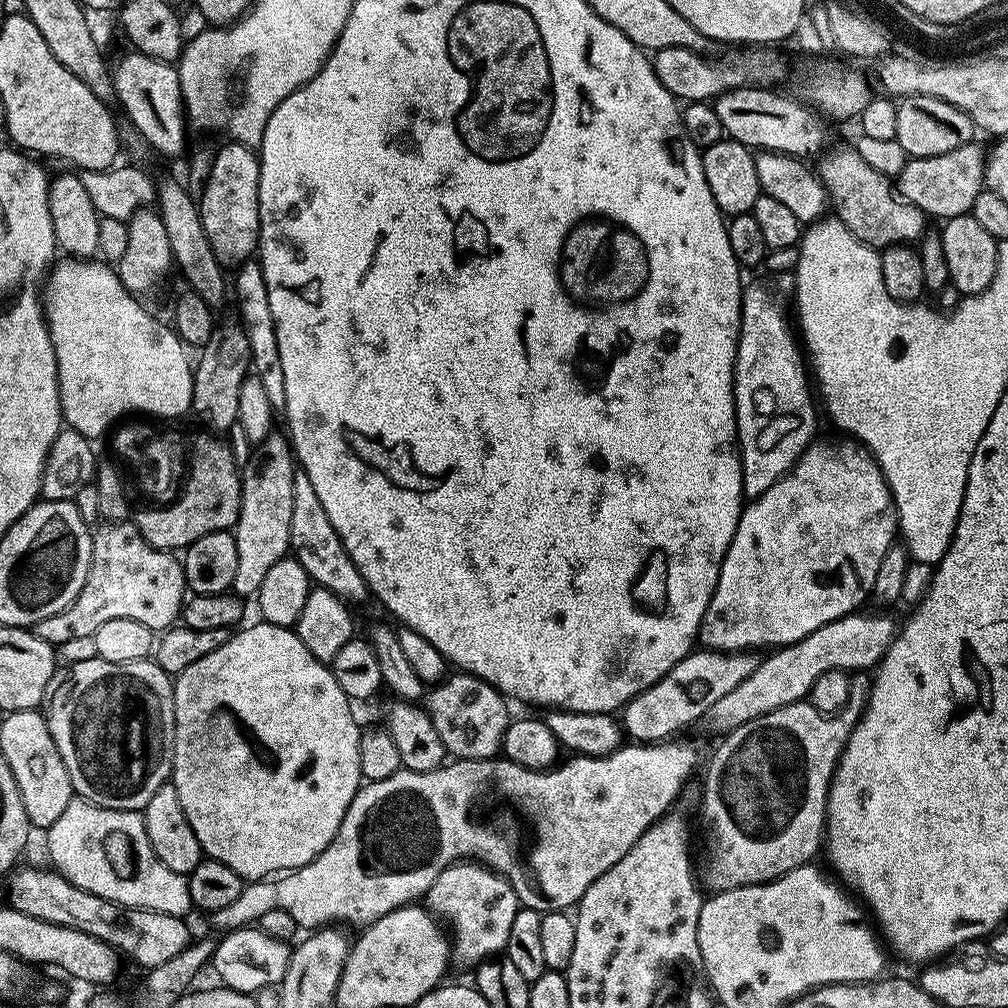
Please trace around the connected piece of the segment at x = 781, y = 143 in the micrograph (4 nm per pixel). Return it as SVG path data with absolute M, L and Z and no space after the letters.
M749 86L715 97L714 107L725 133L753 150L781 152L797 158L819 157L825 151L824 139L828 136L825 121L807 103L791 100L774 91L778 90L768 86Z

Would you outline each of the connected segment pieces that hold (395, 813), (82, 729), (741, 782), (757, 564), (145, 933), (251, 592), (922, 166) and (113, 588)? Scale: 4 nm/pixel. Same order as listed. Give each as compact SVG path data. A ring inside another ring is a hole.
M672 738L667 742L628 742L605 756L572 754L567 757L569 760L565 764L560 762L547 770L524 768L521 764L515 764L507 758L453 759L434 770L415 772L409 768L404 768L399 772L390 774L390 778L367 781L354 794L354 802L350 802L350 810L346 810L346 818L342 818L342 826L338 830L338 834L334 834L330 846L326 846L326 850L322 850L322 854L318 854L318 858L314 858L306 866L292 869L291 872L277 875L275 878L255 881L251 887L245 886L242 894L238 894L237 900L230 902L230 906L222 906L222 910L211 913L210 920L216 928L231 930L245 927L251 921L248 919L251 918L252 912L254 916L254 914L266 910L281 908L286 910L286 914L290 914L290 918L294 918L294 922L301 929L308 928L304 930L319 930L325 926L348 926L344 924L367 926L394 910L404 908L410 903L427 897L430 886L434 886L434 878L438 878L438 874L442 874L442 870L446 870L452 864L463 861L465 858L471 858L473 861L505 876L514 886L523 907L532 908L541 914L575 909L576 905L580 903L582 894L586 894L586 890L590 890L593 882L602 878L602 874L606 874L606 870L610 870L610 866L614 866L614 862L618 862L618 858L622 858L622 854L626 854L630 850L630 846L634 846L634 842L638 842L638 838L642 838L645 830L673 807L672 802L676 795L683 790L684 783L691 778L692 771L696 768L696 748L690 741L680 739Z
M149 658L138 662L106 662L102 659L94 659L90 662L78 662L73 668L67 671L57 671L48 683L48 695L46 697L46 719L50 738L54 738L54 746L58 746L58 754L62 754L62 762L66 762L66 770L70 774L73 793L77 797L86 799L92 804L97 804L103 808L113 808L114 810L126 810L127 812L140 812L150 798L164 784L169 783L172 774L172 755L176 745L176 715L174 714L174 698L172 690L174 680L169 673L160 669L160 665L155 659Z
M861 670L852 676L850 698L846 698L846 706L842 706L837 715L824 716L810 702L791 704L733 728L721 739L724 741L717 746L704 776L704 816L712 835L704 880L702 876L705 889L712 888L708 890L718 893L764 884L809 863L819 848L821 851L826 840L828 787L832 785L832 775L836 772L842 750L864 714L871 689L872 676Z
M859 442L847 443L809 444L791 472L743 505L734 538L720 564L718 586L700 623L698 640L705 649L747 652L783 648L838 618L853 615L856 607L871 597L878 565L898 536L896 503L871 452Z
M48 866L17 867L7 880L7 907L22 914L30 914L30 918L42 918L42 922L82 930L82 934L90 934L115 948L121 957L129 956L134 963L141 964L144 970L162 966L162 962L182 954L182 950L186 950L186 946L194 939L185 917L111 904L106 898L98 898L98 894L90 894L74 886L61 872Z
M265 435L248 465L243 465L240 481L240 513L234 525L238 546L238 570L234 570L231 591L241 598L255 597L274 562L290 552L290 514L294 514L294 474L296 457L287 435Z
M976 142L963 144L958 146L958 150L950 150L950 154L918 156L909 159L905 168L901 170L899 176L895 177L894 180L894 187L900 199L921 208L925 217L932 218L932 216L937 216L937 221L940 222L969 215L974 206L974 198L978 198L978 194L985 191L986 188L984 183L986 152L983 147L980 149L978 144Z
M104 522L99 527L101 528L92 532L90 570L86 574L86 582L82 582L82 590L78 590L74 602L70 602L68 608L62 609L58 614L50 614L50 618L42 618L42 622L34 625L35 634L42 638L42 642L55 646L73 638L93 636L98 626L114 618L134 618L134 622L142 622L142 626L151 628L156 634L173 627L181 619L186 603L183 563L177 557L175 560L171 551L150 546L150 542L146 542L146 538L142 538L136 529L135 523Z

